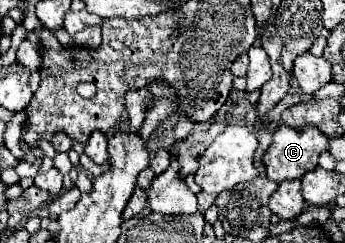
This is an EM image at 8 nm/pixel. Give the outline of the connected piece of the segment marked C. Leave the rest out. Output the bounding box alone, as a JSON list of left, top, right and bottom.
[263,124,329,184]

